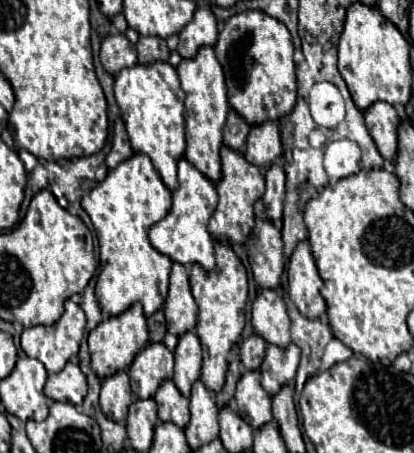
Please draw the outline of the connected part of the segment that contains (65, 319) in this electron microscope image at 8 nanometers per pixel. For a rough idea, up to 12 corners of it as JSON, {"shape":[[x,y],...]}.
{"shape":[[65,301],[49,327],[23,329],[21,347],[49,373],[79,351],[85,313]]}

